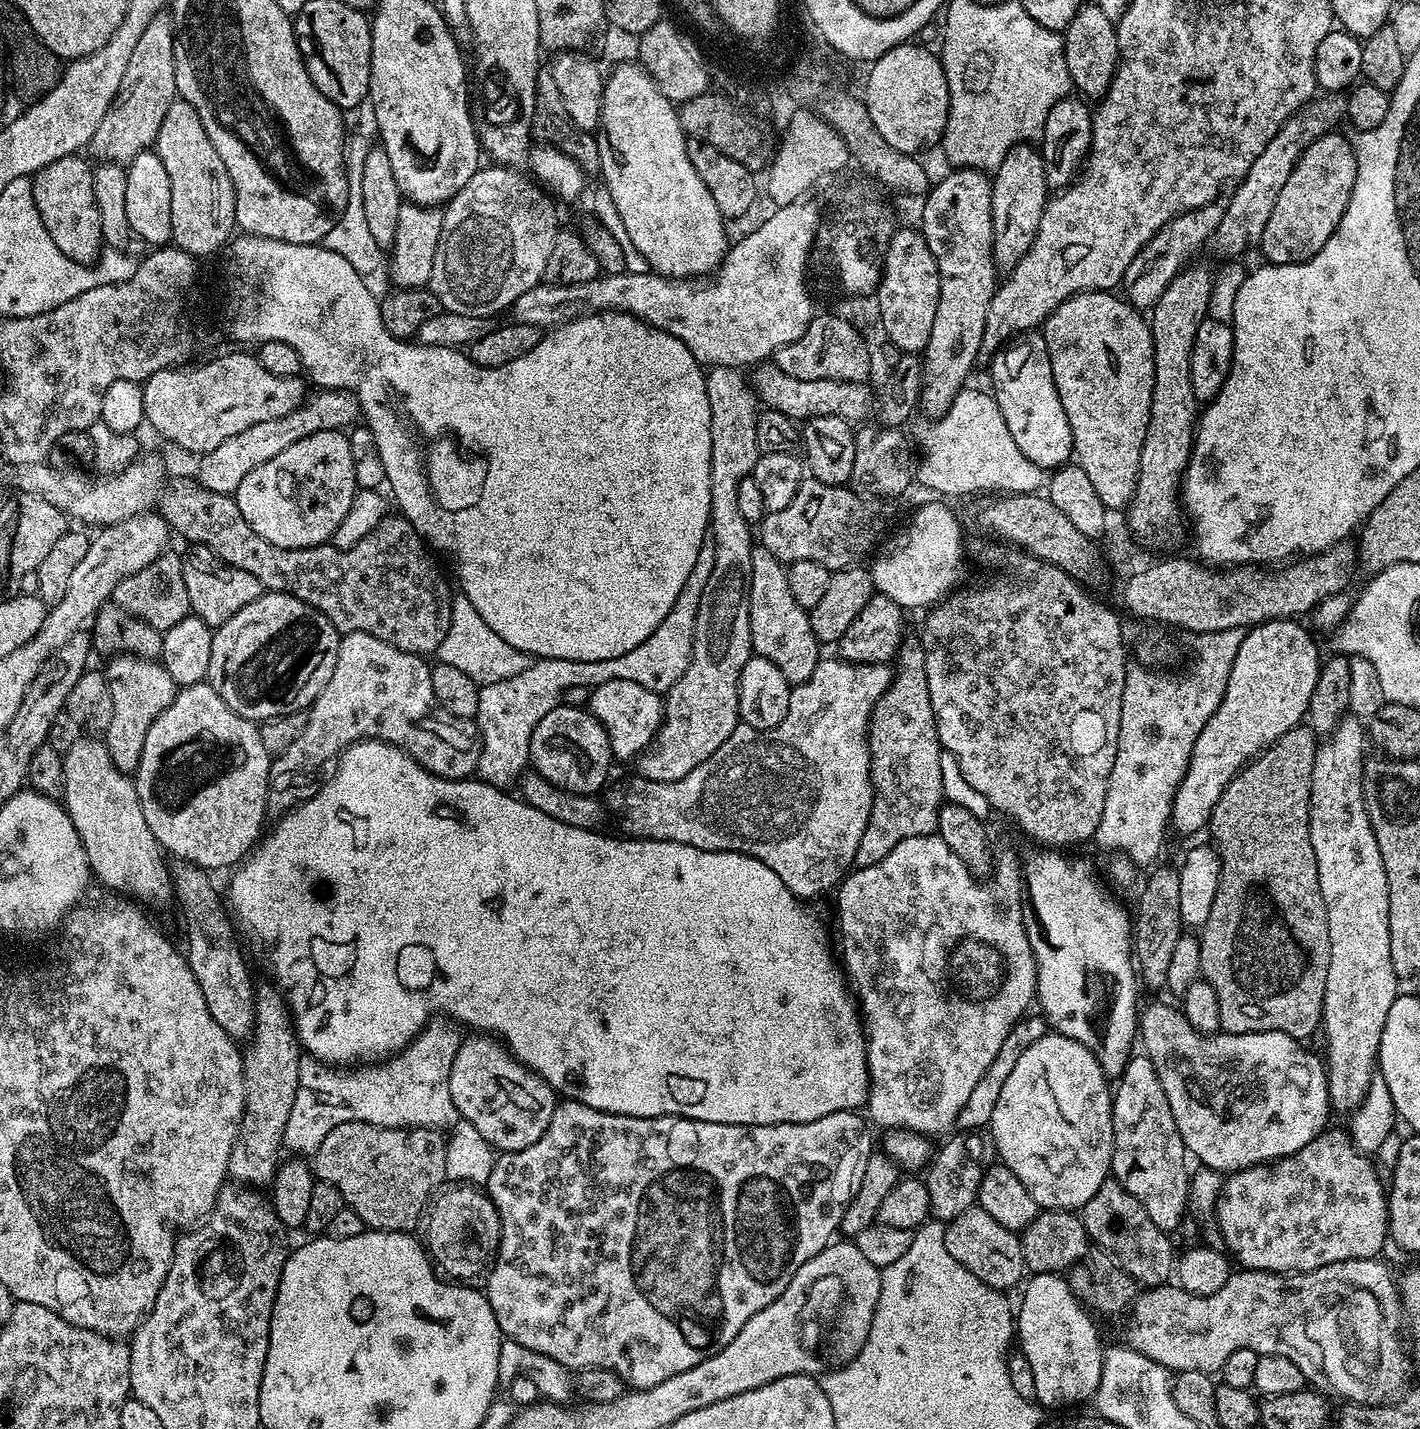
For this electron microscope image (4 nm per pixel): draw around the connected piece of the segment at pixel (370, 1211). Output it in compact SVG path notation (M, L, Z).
M342 1122L342 1126L334 1126L326 1138L322 1138L322 1146L310 1157L310 1167L313 1176L322 1184L332 1184L342 1194L345 1205L353 1208L364 1223L365 1229L374 1232L406 1232L411 1233L416 1223L421 1223L430 1201L437 1195L438 1189L446 1180L446 1146L445 1137L435 1128L379 1128L366 1122Z

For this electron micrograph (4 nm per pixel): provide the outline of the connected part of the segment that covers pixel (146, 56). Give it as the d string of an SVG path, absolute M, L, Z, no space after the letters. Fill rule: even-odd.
M161 14L153 18L142 38L138 38L130 66L126 66L126 74L122 77L122 86L118 86L118 94L110 110L106 110L106 118L102 118L102 122L98 122L98 130L94 130L90 152L100 156L96 158L101 161L126 166L140 152L147 152L155 145L158 126L162 126L166 110L178 96L174 78L173 35L171 19Z

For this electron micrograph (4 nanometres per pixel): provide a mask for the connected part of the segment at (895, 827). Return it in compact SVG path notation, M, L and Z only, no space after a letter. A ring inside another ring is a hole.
M908 634L900 641L892 684L876 703L872 720L868 724L868 749L872 755L872 809L862 834L862 842L858 842L856 868L869 868L882 862L882 858L886 858L886 854L890 854L898 842L906 842L906 838L933 835L938 826L940 808L946 802L942 786L942 749L934 710L930 706L930 690L926 686L926 658L919 635Z

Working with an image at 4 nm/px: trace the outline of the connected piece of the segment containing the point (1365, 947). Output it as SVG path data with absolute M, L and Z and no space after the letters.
M1345 718L1340 721L1332 733L1317 747L1314 758L1314 774L1312 775L1312 789L1310 790L1310 846L1314 846L1314 858L1318 862L1318 886L1322 886L1322 902L1326 902L1326 914L1328 915L1328 929L1330 930L1330 970L1326 970L1326 994L1324 995L1324 1014L1322 1017L1322 1036L1328 1045L1325 1046L1323 1055L1326 1057L1326 1069L1328 1072L1328 1103L1345 1114L1351 1114L1364 1100L1373 1076L1377 1075L1378 1065L1376 1055L1378 1046L1382 1042L1382 1026L1386 1026L1386 1014L1390 1014L1390 1006L1394 1006L1398 989L1398 977L1394 970L1394 962L1390 962L1390 894L1388 893L1388 879L1386 878L1386 866L1382 866L1382 850L1378 850L1378 838L1374 838L1374 826L1370 826L1370 818L1364 801L1364 762L1366 753L1366 728L1359 719Z

